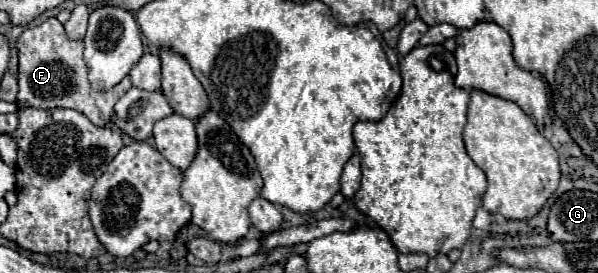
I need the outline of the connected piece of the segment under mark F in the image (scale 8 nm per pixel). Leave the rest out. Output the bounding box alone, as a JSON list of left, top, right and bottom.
[16,17,132,127]

